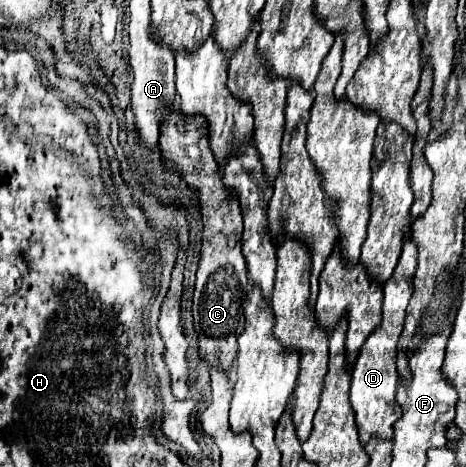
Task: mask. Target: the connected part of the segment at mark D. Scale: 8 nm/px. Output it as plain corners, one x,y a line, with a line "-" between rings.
413,243
403,245
401,261
397,263
397,269
393,271
393,277
385,283
383,293
383,323
369,335
365,345
359,351
359,357
353,367
353,381
351,381
351,407
355,411
355,421
359,427
359,441
365,447
369,439
393,439
393,423
401,417
401,407
395,401
395,391
397,391
397,341
403,331
405,323
405,311
407,303
413,293
413,273
417,265
417,249

